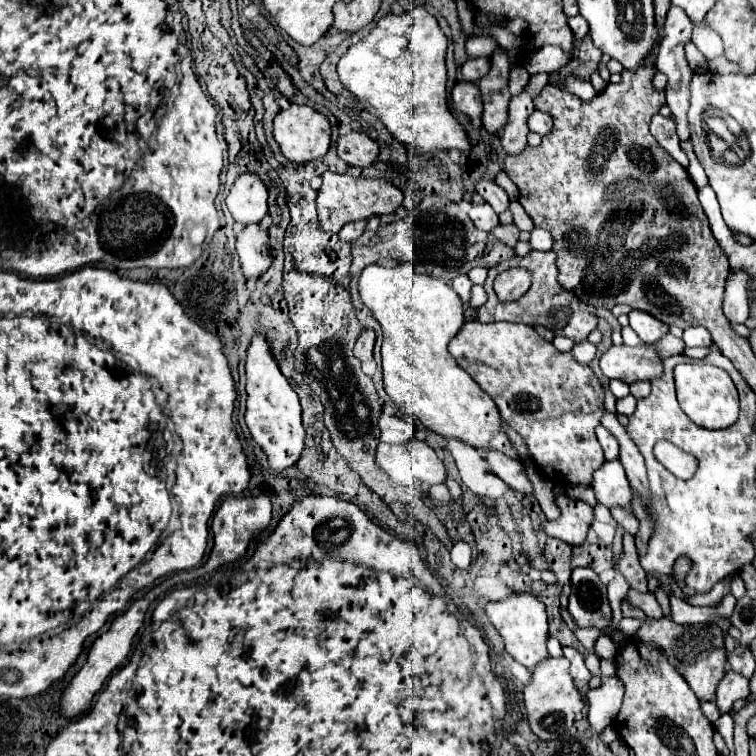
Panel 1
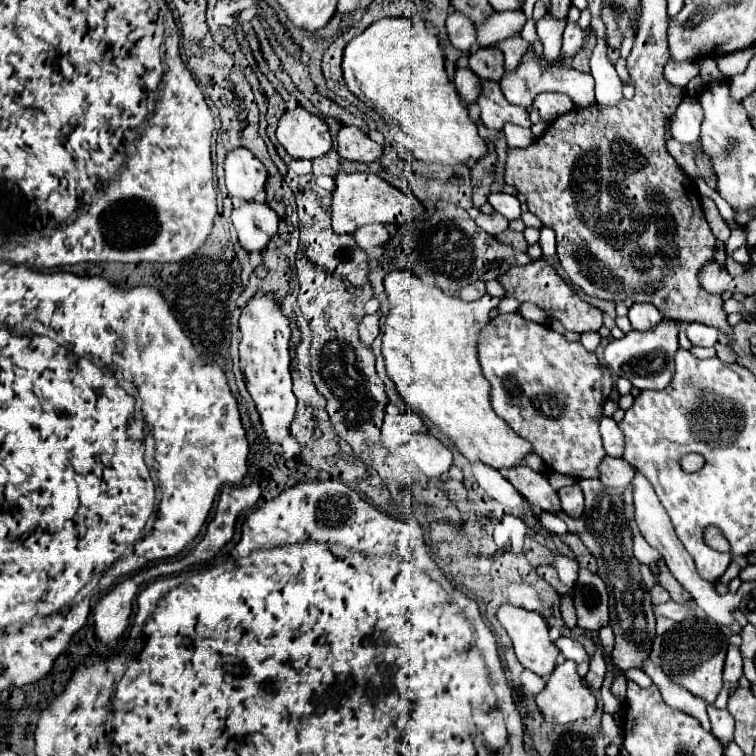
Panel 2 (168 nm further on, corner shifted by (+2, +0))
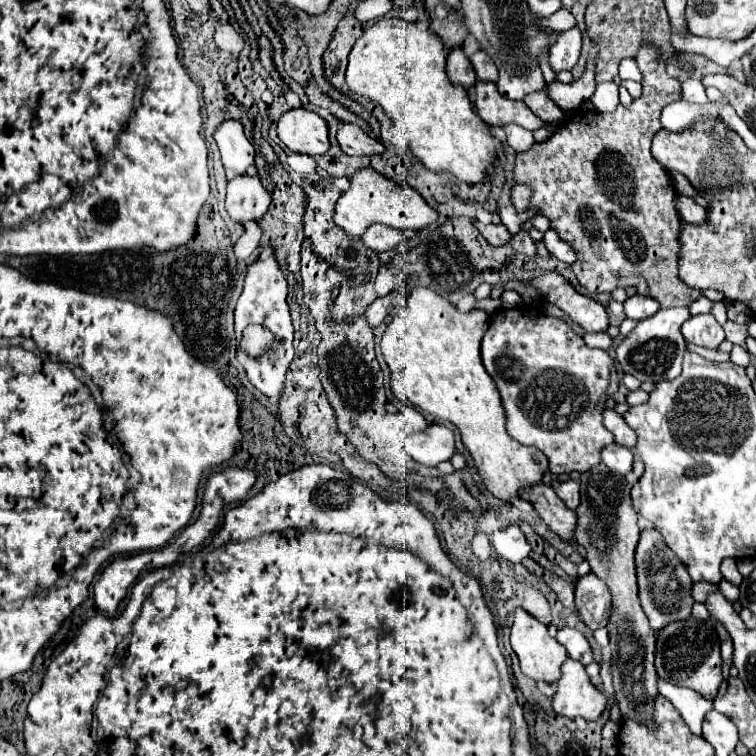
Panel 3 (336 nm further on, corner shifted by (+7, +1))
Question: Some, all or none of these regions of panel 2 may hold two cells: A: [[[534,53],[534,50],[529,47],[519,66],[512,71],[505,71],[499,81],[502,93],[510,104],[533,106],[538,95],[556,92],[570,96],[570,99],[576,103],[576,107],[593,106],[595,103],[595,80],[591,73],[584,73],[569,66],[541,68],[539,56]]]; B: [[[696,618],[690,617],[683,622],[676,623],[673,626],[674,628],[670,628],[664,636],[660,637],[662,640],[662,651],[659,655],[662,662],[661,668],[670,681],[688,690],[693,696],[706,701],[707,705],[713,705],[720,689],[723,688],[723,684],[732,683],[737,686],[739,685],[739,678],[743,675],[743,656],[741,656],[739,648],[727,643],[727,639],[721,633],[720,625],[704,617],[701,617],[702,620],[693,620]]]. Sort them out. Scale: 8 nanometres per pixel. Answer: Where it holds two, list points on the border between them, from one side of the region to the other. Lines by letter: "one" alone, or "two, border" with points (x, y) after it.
A: one
B: two, border (728, 644), (722, 670), (722, 681), (724, 683)

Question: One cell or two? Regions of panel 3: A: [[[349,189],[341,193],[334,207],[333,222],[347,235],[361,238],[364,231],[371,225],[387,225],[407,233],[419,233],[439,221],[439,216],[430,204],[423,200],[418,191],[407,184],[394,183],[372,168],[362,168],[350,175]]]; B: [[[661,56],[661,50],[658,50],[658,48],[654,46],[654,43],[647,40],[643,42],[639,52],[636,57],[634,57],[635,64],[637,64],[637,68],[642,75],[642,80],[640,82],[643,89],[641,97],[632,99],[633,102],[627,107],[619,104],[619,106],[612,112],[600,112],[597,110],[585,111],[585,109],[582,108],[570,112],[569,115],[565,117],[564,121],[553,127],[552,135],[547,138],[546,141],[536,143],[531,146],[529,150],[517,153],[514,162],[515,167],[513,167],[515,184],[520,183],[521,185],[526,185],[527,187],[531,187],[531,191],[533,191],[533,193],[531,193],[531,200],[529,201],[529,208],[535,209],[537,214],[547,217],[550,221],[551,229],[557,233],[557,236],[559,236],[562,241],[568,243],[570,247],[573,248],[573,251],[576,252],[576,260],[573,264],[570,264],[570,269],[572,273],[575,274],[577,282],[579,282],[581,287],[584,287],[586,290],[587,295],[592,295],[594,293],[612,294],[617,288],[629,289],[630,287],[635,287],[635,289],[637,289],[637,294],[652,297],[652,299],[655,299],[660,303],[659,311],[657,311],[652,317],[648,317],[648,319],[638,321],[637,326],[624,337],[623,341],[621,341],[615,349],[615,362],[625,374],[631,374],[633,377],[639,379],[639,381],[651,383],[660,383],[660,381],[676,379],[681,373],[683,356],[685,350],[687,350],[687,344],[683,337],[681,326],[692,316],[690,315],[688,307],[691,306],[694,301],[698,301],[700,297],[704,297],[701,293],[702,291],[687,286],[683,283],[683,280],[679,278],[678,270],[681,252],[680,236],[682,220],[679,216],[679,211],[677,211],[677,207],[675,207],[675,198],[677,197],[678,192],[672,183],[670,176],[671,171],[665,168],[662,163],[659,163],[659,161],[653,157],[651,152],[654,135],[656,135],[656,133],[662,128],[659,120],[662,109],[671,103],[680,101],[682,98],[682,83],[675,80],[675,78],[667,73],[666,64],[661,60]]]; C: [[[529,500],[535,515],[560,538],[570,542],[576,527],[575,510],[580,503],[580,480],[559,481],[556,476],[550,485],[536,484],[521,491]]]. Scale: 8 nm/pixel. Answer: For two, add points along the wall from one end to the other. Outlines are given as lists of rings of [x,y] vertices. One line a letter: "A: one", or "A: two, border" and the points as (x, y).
A: one
B: two, border (687, 307), (670, 306), (660, 308)
C: two, border (550, 485), (562, 502), (574, 510)

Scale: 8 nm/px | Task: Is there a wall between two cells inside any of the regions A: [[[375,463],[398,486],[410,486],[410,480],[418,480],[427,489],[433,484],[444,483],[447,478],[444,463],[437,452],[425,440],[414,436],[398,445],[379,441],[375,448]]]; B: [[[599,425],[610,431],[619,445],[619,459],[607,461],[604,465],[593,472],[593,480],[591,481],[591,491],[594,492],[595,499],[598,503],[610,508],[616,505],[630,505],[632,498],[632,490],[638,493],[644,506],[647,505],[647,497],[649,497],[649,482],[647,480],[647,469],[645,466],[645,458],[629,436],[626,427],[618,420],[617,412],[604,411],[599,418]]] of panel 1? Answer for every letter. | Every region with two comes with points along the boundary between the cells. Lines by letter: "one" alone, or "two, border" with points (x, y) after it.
A: one
B: two, border (619, 459), (625, 474), (631, 488)

